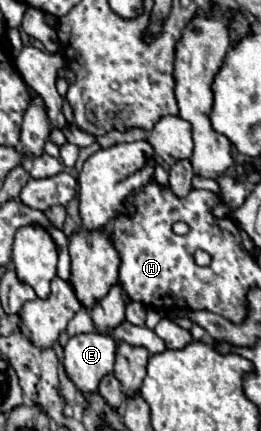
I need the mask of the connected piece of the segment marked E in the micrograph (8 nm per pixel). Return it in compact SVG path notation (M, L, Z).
M98 332L78 334L64 348L64 372L82 396L98 390L100 380L114 368L116 342Z

